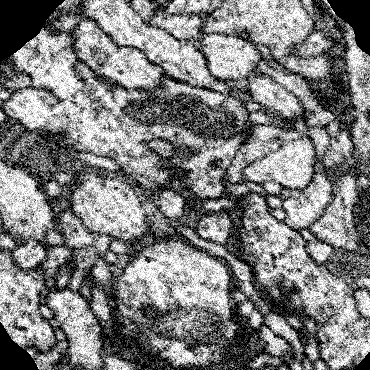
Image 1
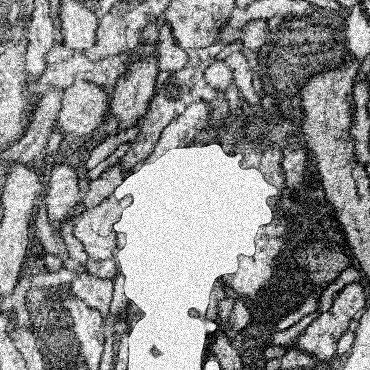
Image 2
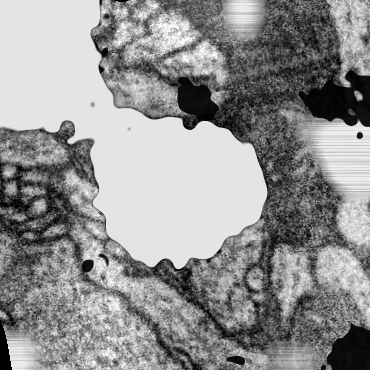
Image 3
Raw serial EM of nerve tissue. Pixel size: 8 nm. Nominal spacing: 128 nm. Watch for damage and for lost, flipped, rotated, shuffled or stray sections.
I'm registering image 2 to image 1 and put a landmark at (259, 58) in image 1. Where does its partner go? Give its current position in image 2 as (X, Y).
(44, 142)

